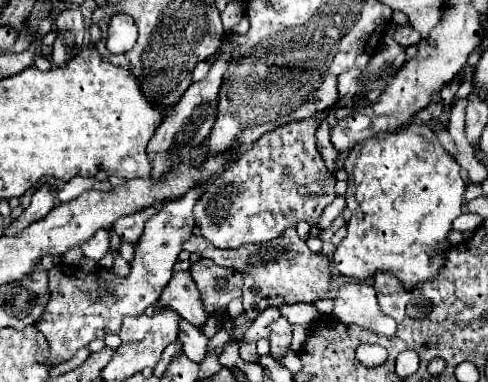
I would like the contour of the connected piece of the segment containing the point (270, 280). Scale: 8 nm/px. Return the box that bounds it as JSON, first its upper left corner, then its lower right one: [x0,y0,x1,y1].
[185,229,331,321]

